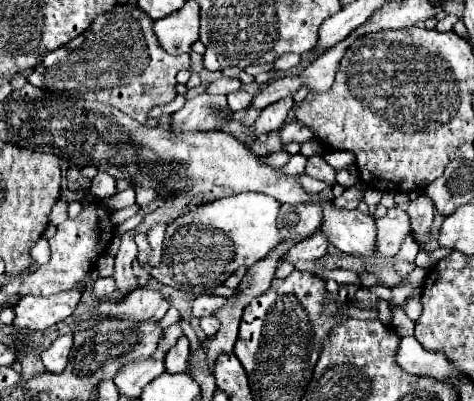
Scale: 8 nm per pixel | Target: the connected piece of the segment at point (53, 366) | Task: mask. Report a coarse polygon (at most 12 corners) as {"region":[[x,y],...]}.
{"region":[[59,336],[41,360],[49,372],[61,372],[73,346],[73,336]]}

